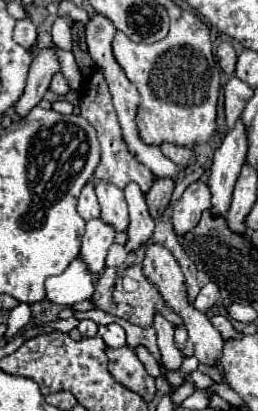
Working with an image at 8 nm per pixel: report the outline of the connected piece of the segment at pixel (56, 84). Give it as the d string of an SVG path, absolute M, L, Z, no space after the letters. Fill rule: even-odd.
M55 73L55 75L53 75L53 81L51 81L51 91L53 91L53 93L57 93L57 95L65 95L65 93L69 93L67 79L65 79L61 73Z

